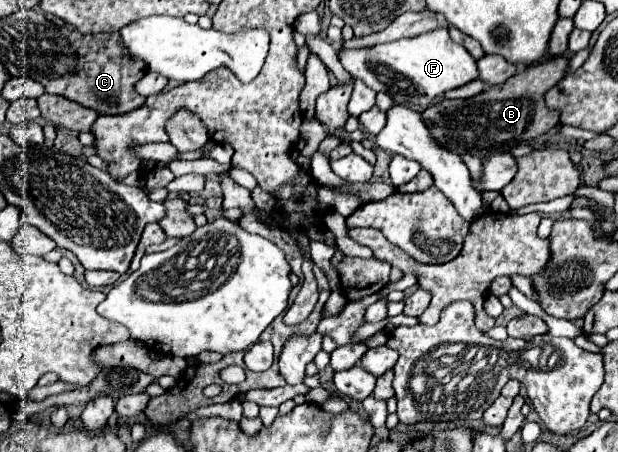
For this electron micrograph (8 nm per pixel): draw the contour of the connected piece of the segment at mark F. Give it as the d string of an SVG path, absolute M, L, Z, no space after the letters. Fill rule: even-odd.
M436 28L416 38L398 40L390 44L378 44L366 50L342 50L338 52L342 66L368 88L386 92L396 104L426 108L436 96L464 86L478 78L476 60L466 52L464 46L452 42L448 28Z

